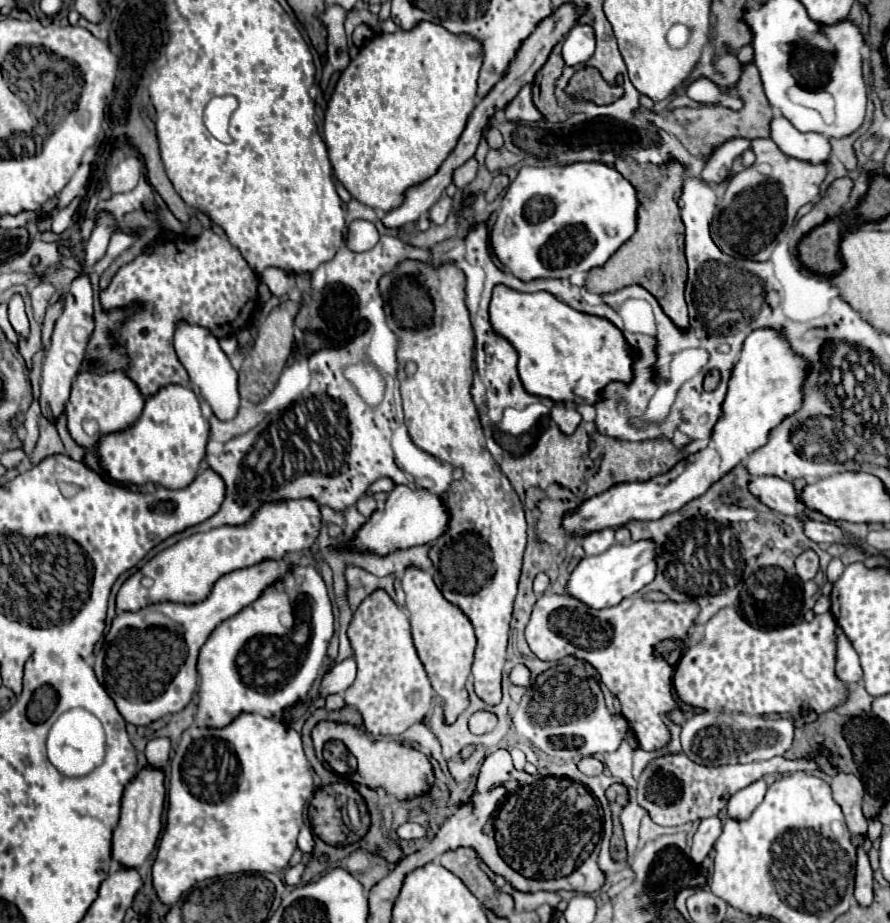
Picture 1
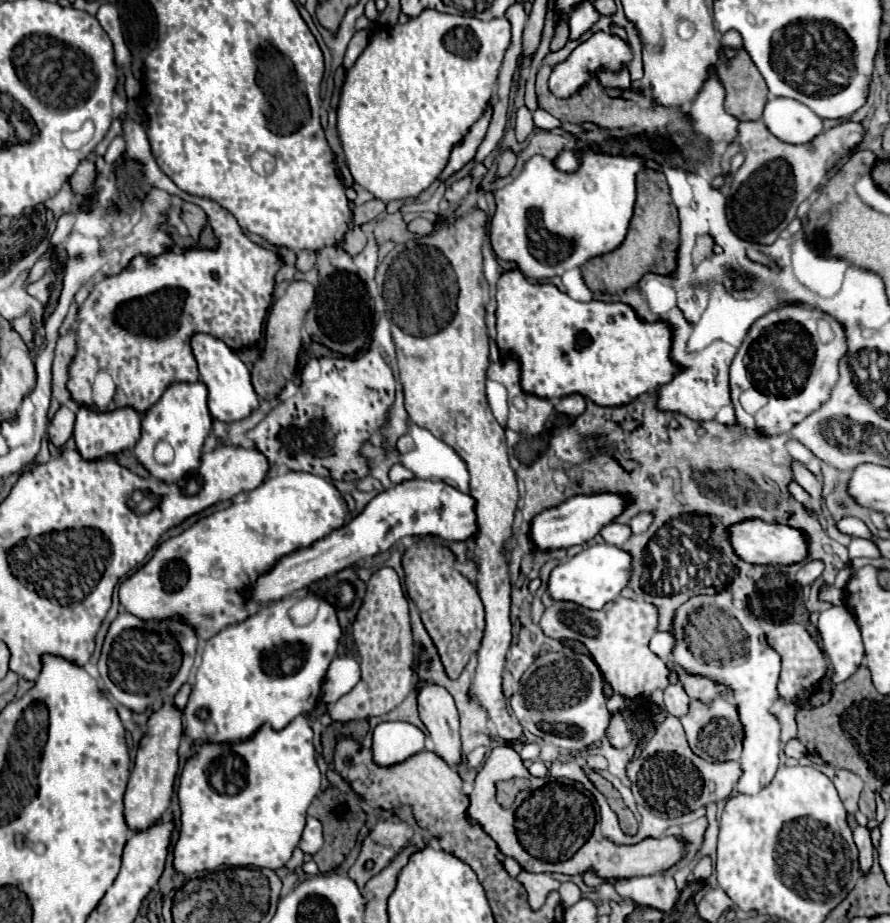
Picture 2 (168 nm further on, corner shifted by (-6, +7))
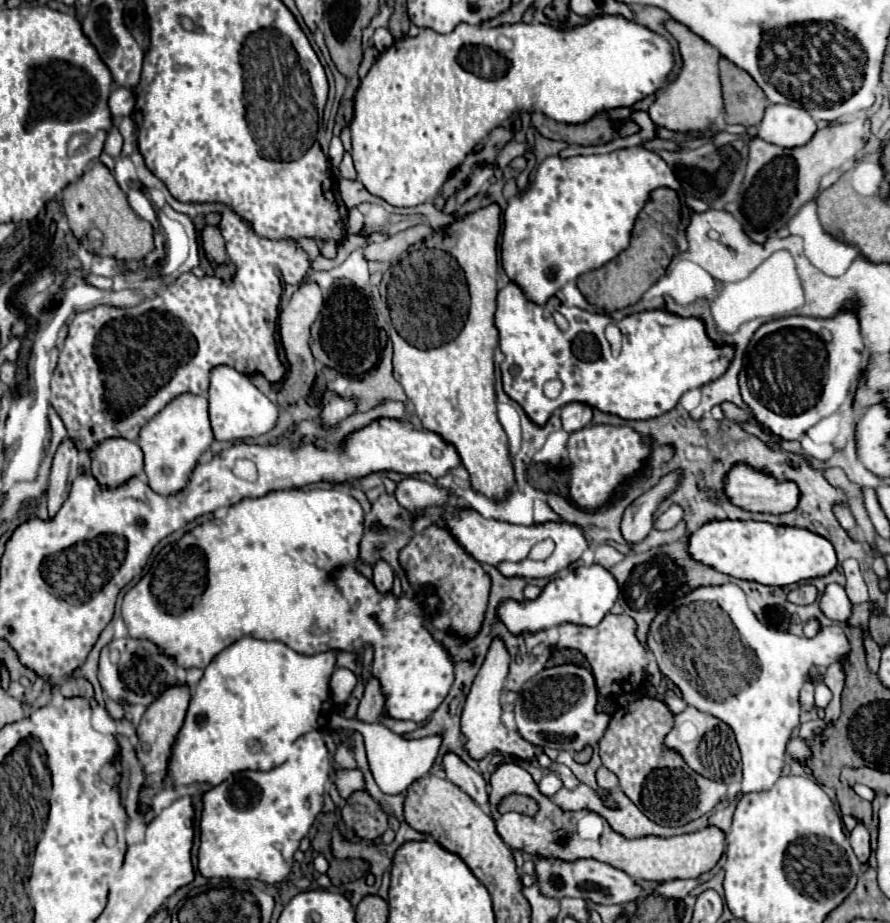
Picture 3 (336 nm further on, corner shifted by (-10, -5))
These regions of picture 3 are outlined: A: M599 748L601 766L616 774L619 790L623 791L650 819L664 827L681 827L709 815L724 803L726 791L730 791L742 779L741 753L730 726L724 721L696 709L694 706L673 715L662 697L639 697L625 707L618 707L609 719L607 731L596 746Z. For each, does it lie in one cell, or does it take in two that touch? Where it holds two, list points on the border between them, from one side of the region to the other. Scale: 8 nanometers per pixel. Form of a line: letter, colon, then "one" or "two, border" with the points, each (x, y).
A: two, border (675, 715), (673, 726), (665, 736), (665, 744), (674, 748), (700, 774), (730, 787)

